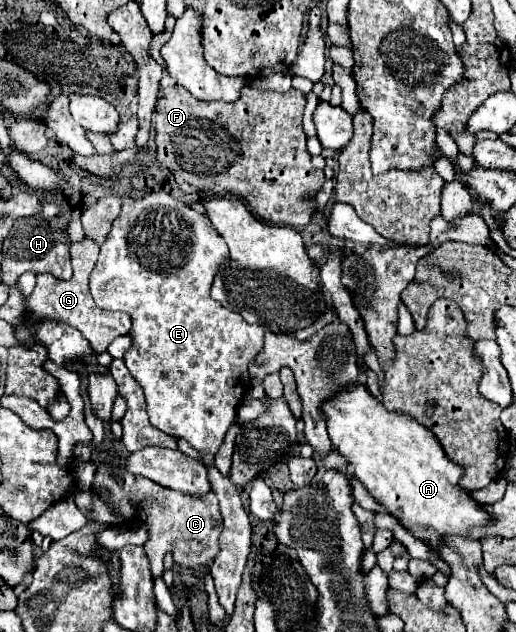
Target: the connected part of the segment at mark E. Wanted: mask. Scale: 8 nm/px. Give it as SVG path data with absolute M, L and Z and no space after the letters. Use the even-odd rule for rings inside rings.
M164 192L148 194L142 200L124 200L122 212L114 220L114 226L106 236L98 262L90 274L90 294L98 308L124 310L132 316L130 334L134 342L124 354L124 362L144 390L150 422L174 438L188 440L202 454L202 462L208 466L210 484L220 500L220 512L224 518L220 552L210 566L210 574L214 578L220 604L230 616L234 610L236 592L240 588L242 570L252 548L252 524L248 512L242 506L238 488L216 470L214 456L234 422L232 418L238 416L238 406L246 396L246 388L250 388L248 366L264 348L266 328L262 324L248 324L238 312L228 310L220 302L212 300L210 286L218 270L226 268L228 264L230 254L226 242L218 232L214 232L214 226L204 212L196 212L182 200L176 200Z

